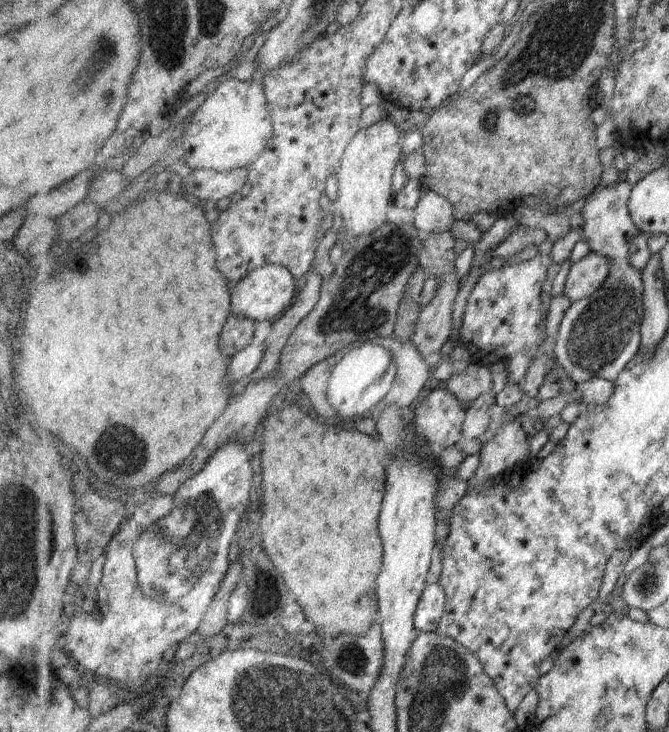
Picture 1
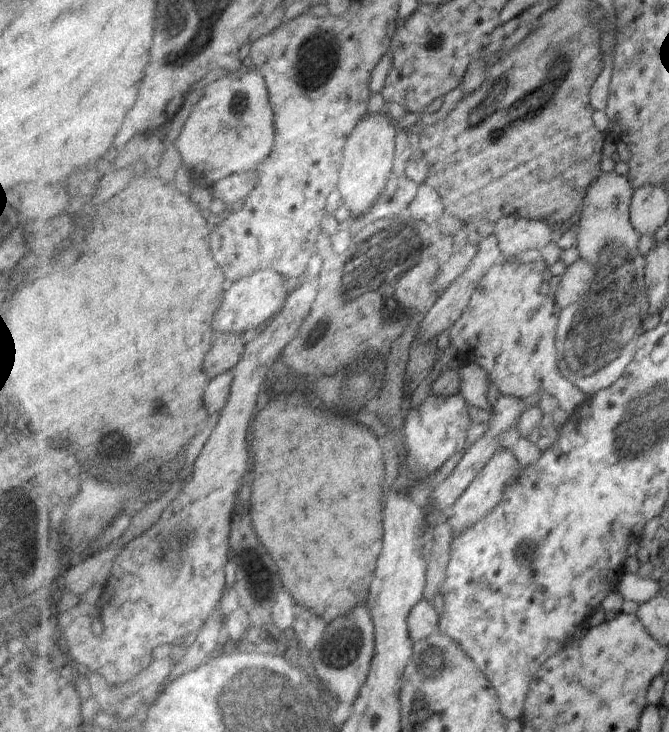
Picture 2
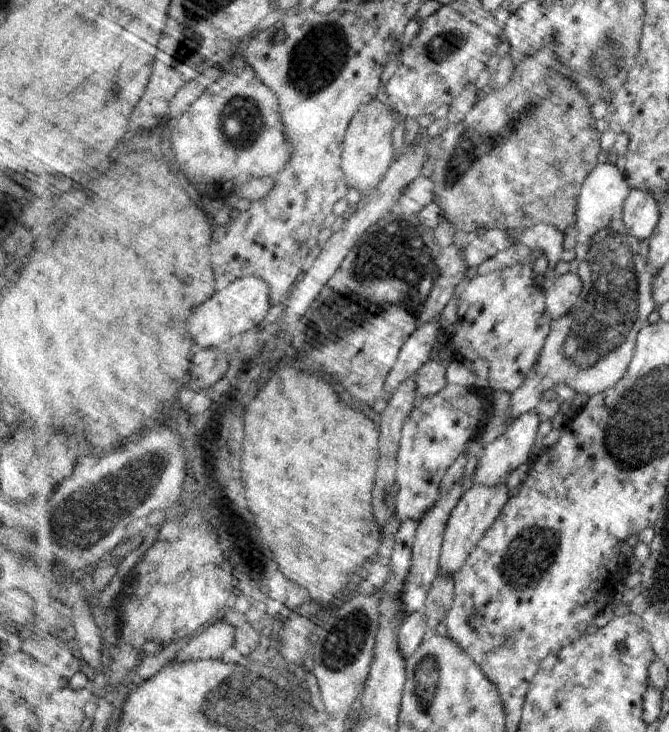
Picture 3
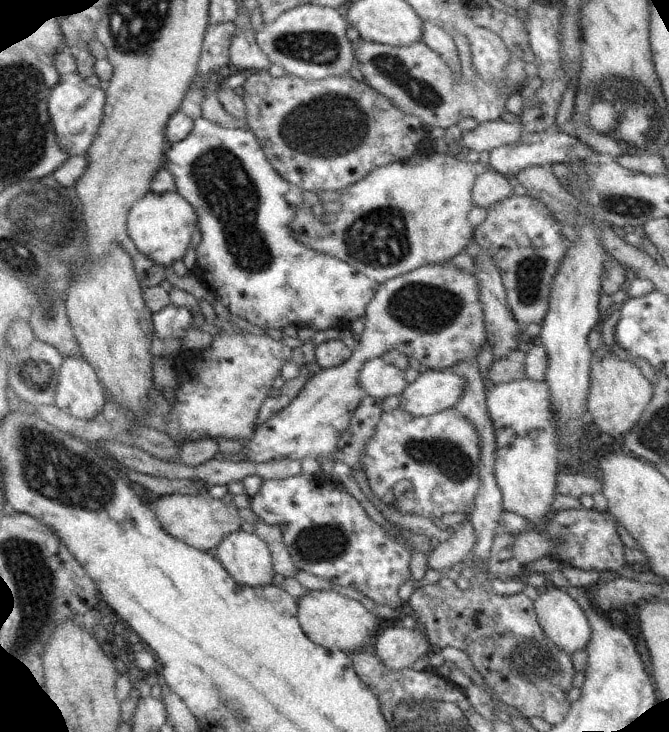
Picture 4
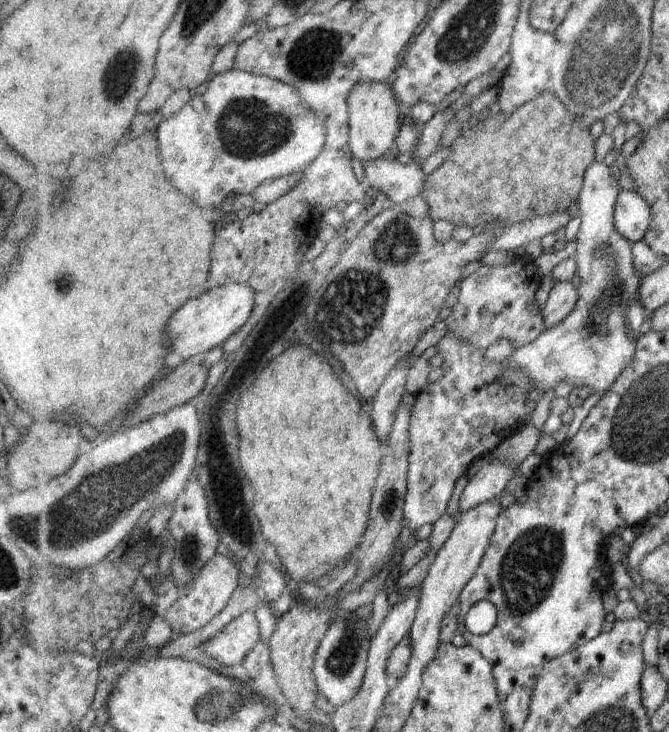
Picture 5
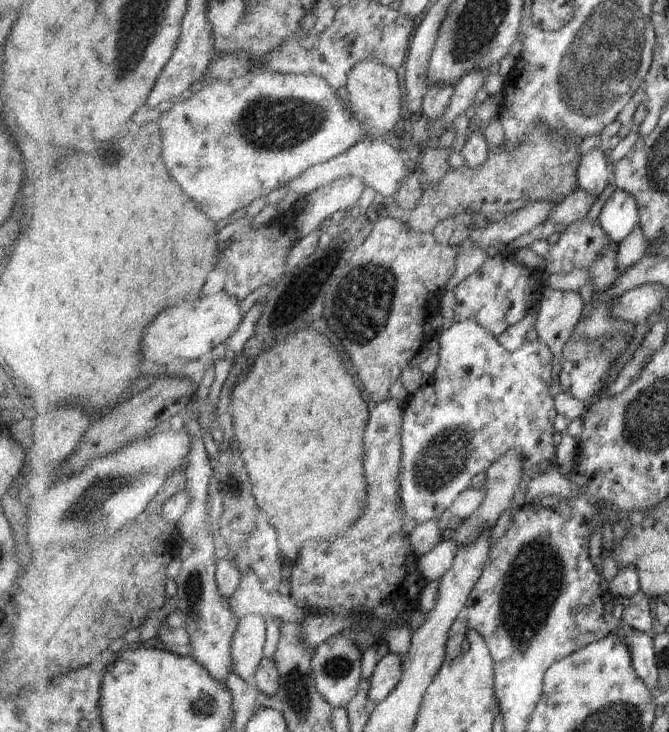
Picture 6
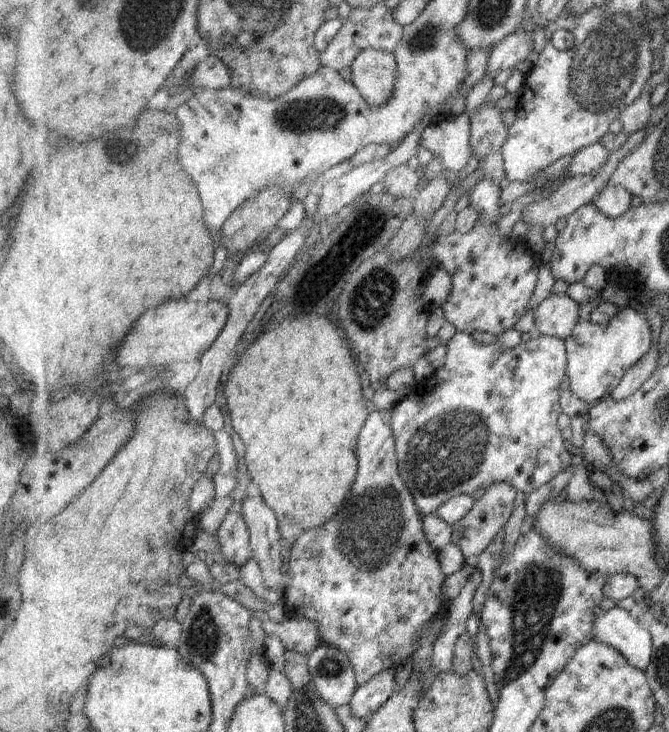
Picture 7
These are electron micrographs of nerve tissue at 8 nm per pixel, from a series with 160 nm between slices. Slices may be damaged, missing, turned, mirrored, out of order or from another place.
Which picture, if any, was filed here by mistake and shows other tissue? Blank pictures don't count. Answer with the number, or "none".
4

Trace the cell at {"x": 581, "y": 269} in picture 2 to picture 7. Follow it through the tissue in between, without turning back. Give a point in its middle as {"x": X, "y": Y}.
{"x": 559, "y": 315}

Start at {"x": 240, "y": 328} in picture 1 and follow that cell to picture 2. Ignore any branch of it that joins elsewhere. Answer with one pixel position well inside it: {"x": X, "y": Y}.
{"x": 226, "y": 354}

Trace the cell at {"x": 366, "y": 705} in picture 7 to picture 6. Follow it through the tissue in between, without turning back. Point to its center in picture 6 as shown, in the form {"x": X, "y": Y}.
{"x": 388, "y": 674}

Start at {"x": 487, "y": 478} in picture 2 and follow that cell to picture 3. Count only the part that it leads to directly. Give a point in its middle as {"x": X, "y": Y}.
{"x": 478, "y": 511}

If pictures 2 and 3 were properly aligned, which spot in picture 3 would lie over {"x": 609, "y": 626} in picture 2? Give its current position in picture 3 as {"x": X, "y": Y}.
{"x": 609, "y": 626}

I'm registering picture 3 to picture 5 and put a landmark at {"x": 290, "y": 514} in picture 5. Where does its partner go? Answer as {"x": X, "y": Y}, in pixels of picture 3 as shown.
{"x": 290, "y": 514}

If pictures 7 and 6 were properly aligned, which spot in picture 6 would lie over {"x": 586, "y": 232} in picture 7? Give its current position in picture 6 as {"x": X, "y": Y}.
{"x": 586, "y": 232}

